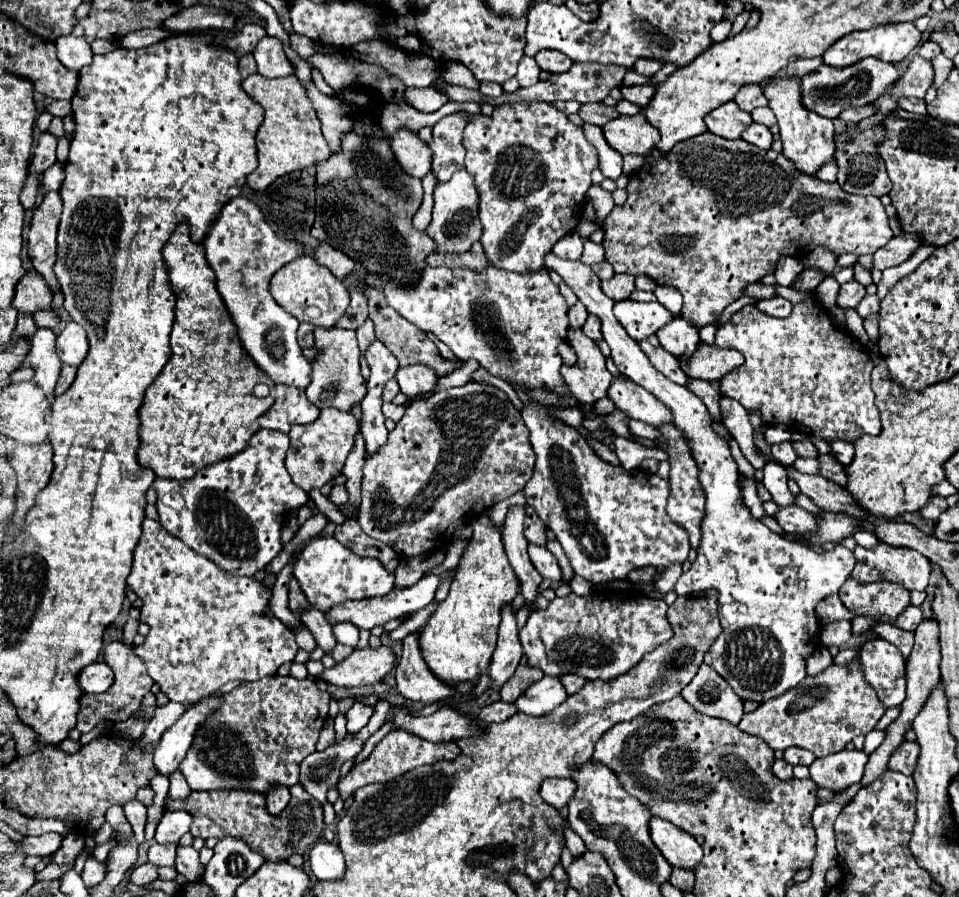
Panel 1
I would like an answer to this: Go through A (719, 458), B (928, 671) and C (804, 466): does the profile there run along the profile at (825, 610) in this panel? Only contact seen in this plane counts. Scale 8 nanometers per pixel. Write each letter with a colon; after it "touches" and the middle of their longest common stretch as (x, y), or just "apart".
A: touches (818, 603)
B: apart
C: apart

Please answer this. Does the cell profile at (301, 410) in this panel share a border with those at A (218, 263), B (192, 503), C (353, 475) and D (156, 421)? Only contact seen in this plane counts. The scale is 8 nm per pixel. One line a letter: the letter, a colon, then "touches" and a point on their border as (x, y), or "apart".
A: touches (290, 385)
B: touches (273, 430)
C: apart
D: touches (269, 408)

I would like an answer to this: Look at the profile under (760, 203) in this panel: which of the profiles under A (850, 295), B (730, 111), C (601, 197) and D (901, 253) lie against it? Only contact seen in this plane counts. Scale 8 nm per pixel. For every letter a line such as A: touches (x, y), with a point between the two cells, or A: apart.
A: apart
B: touches (722, 136)
C: touches (606, 215)
D: touches (882, 245)

